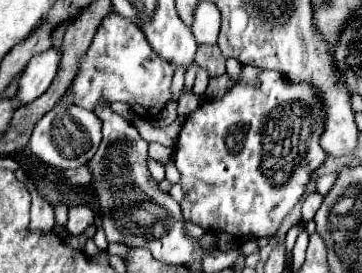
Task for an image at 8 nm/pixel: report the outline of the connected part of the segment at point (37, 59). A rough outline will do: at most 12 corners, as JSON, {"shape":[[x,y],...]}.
{"shape":[[61,50],[33,56],[19,80],[21,104],[39,98],[53,82]]}

